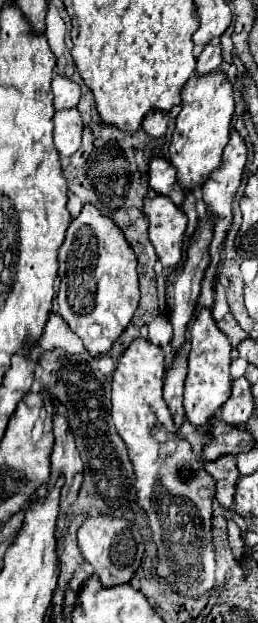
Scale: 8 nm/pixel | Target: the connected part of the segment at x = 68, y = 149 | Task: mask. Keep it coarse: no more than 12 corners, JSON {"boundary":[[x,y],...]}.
{"boundary":[[77,108],[55,114],[55,146],[73,156],[81,146],[83,122]]}

